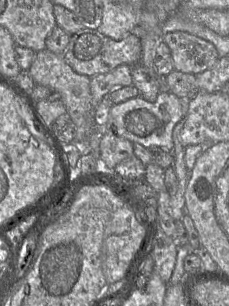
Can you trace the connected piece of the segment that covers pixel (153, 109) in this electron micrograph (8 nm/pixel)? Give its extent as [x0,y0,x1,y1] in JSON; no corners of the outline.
[101,89,188,151]

